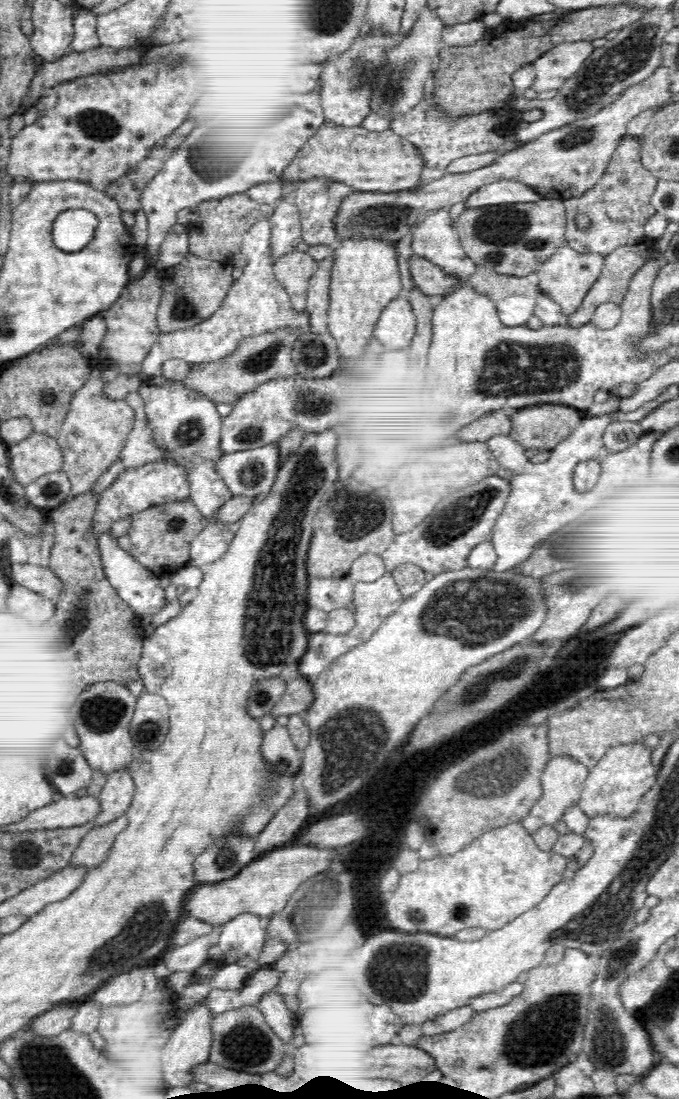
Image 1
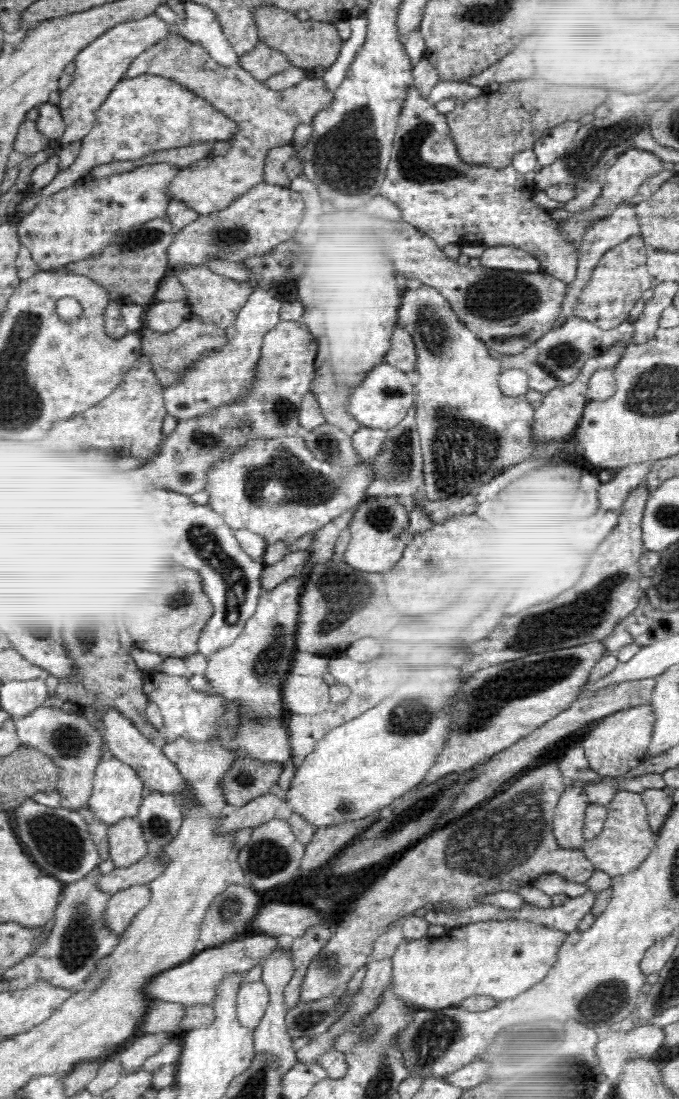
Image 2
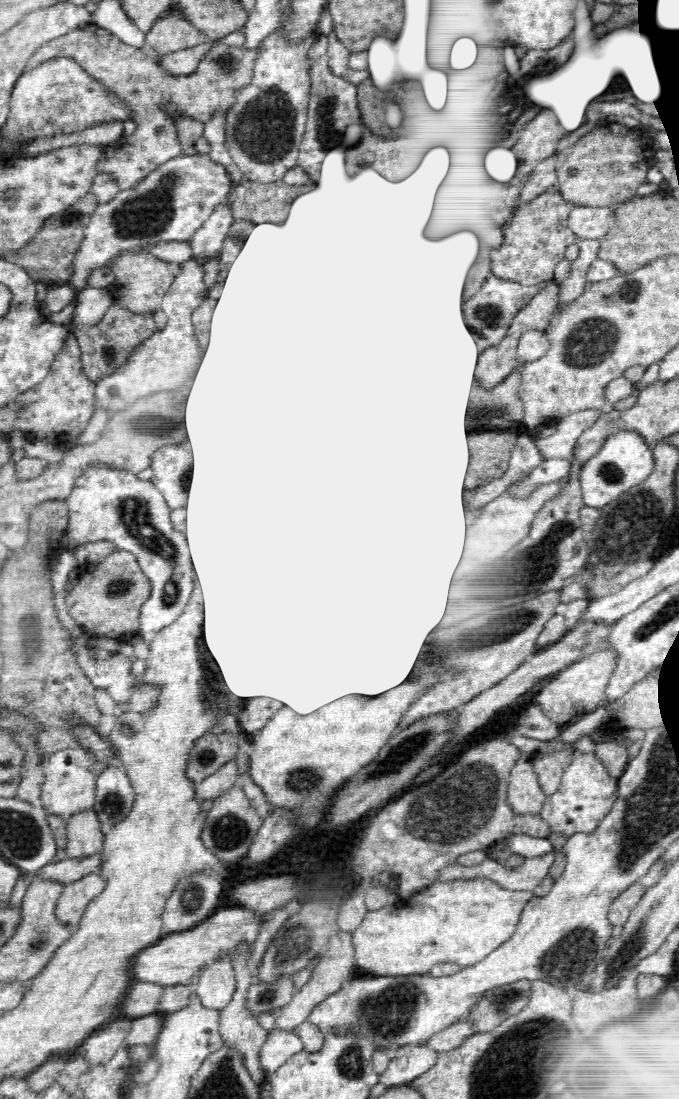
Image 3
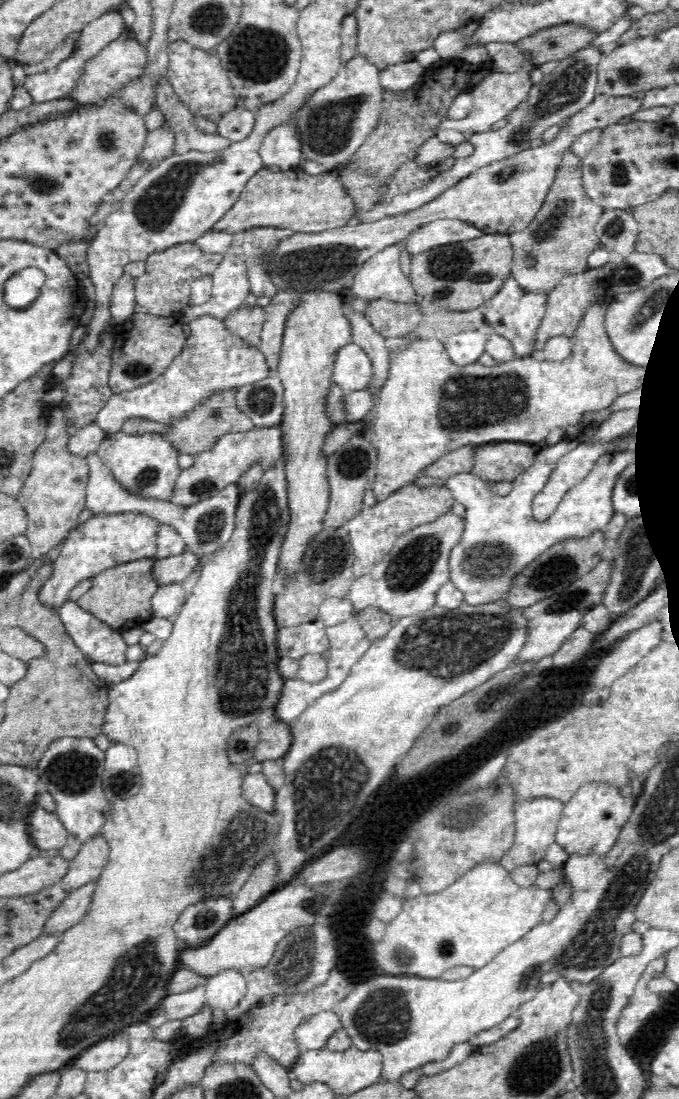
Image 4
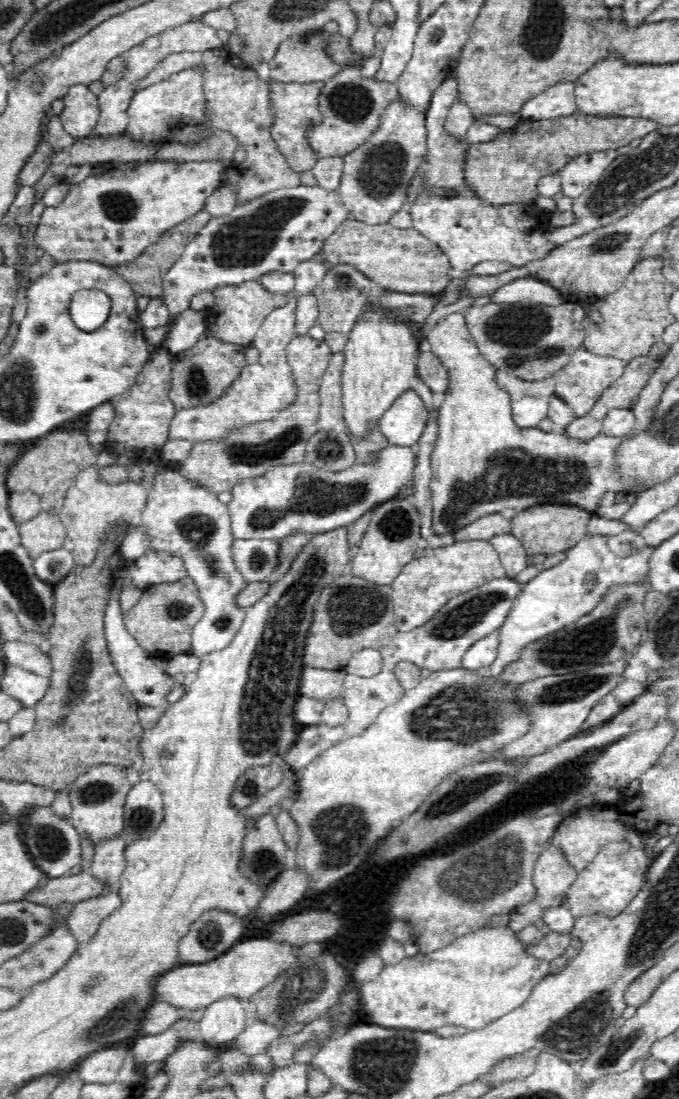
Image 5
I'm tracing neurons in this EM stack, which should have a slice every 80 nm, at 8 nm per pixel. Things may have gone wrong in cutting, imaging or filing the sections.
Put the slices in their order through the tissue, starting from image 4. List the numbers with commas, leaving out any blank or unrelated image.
4, 1, 5, 3, 2

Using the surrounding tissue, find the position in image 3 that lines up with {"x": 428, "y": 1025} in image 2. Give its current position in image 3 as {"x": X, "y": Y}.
{"x": 396, "y": 990}

